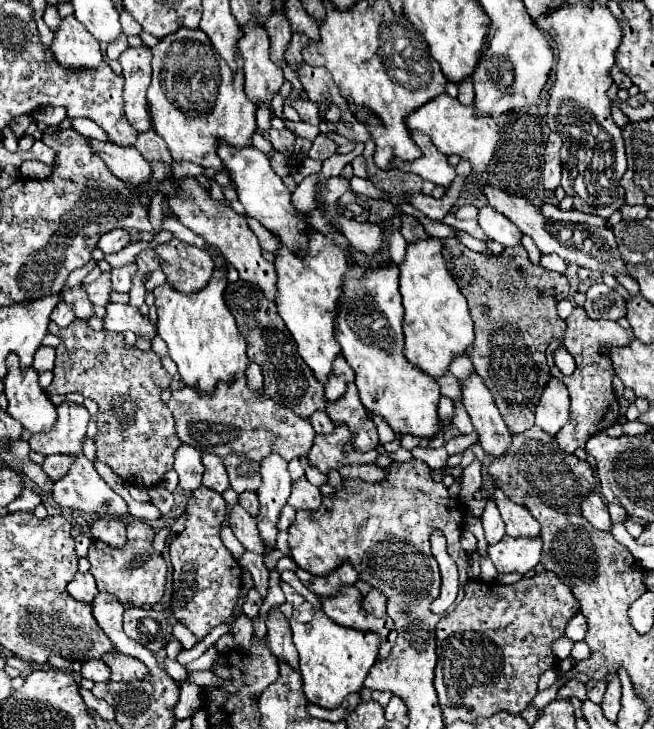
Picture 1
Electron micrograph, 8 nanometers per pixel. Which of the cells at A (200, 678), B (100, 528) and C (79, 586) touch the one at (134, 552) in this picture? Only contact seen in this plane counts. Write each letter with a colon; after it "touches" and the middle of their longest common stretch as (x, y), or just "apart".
A: apart
B: touches (111, 544)
C: touches (94, 580)

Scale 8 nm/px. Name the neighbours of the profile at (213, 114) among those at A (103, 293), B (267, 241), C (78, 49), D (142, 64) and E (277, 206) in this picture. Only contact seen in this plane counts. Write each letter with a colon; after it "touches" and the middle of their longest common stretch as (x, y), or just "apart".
A: apart
B: apart
C: apart
D: touches (147, 88)
E: touches (230, 144)

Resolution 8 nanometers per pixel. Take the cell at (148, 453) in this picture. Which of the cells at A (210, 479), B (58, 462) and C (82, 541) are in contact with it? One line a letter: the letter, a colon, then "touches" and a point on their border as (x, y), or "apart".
A: apart
B: apart
C: apart

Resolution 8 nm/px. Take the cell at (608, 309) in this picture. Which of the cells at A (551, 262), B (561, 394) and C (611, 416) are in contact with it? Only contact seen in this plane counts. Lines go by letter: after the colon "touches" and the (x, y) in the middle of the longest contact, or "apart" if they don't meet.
A: apart
B: apart
C: touches (597, 319)

